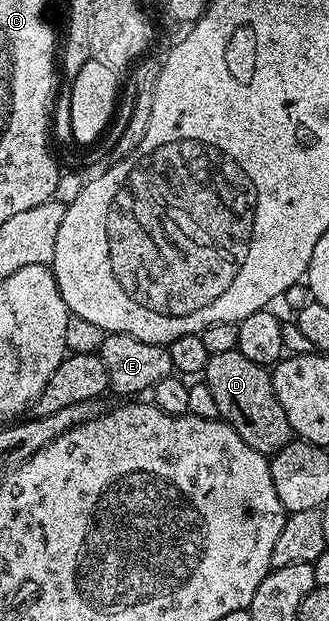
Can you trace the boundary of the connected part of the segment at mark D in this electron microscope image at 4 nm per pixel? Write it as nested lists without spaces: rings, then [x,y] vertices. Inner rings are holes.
[[[240,351],[214,353],[208,356],[208,364],[202,376],[208,382],[208,395],[216,406],[215,414],[228,423],[258,453],[274,456],[278,449],[292,442],[294,432],[290,421],[286,421],[286,409],[278,405],[278,397],[272,388],[272,376],[269,368],[262,363],[242,357]]]

